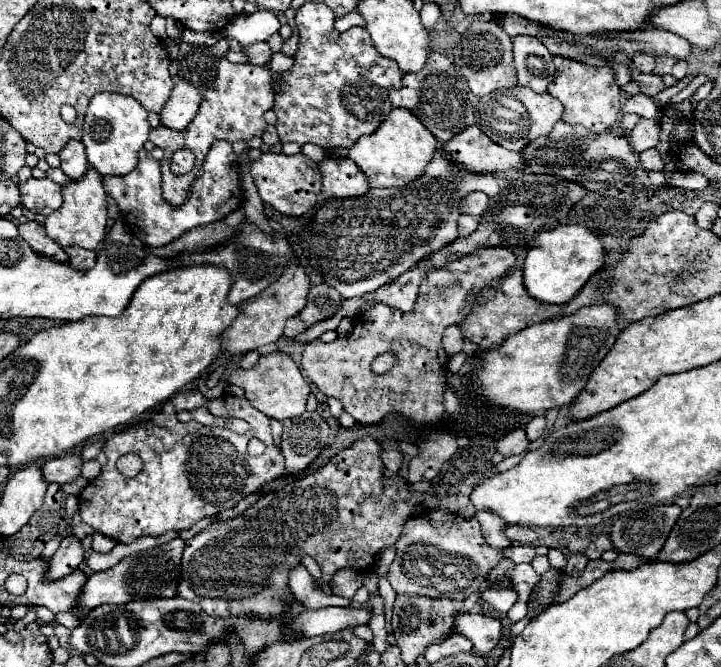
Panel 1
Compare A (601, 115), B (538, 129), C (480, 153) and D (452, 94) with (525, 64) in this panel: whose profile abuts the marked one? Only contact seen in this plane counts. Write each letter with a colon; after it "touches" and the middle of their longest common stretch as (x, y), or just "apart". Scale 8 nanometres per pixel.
A: touches (554, 73)
B: touches (531, 88)
C: apart
D: apart

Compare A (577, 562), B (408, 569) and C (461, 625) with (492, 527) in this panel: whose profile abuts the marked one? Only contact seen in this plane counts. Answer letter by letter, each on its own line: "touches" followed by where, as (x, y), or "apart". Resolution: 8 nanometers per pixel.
A: apart
B: touches (486, 540)
C: apart

